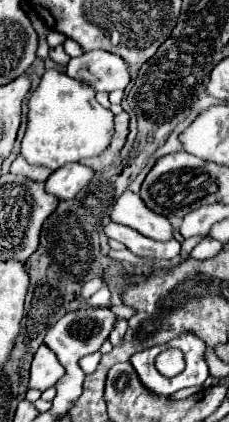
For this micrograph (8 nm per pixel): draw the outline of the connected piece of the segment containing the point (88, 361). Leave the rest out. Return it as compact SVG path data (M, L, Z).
M93 353L93 355L87 355L79 361L79 367L83 369L83 373L93 373L99 365L99 359L101 359L101 353Z

